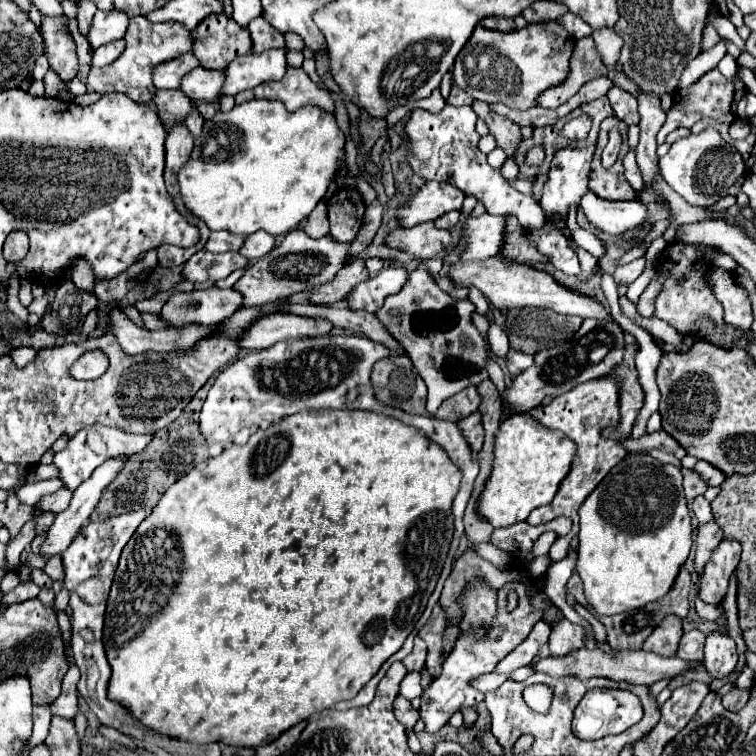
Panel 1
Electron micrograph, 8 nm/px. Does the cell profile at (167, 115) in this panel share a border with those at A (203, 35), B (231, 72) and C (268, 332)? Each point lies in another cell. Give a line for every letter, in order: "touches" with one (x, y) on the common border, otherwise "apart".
A: apart
B: apart
C: apart

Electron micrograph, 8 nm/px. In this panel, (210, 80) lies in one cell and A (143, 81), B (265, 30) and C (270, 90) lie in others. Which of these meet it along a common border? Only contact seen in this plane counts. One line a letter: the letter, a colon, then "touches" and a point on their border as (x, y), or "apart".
A: apart
B: apart
C: apart

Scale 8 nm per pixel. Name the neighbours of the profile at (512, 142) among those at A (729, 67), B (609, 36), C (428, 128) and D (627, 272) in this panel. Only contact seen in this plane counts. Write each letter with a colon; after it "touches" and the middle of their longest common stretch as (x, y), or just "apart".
A: apart
B: apart
C: touches (474, 112)
D: apart

